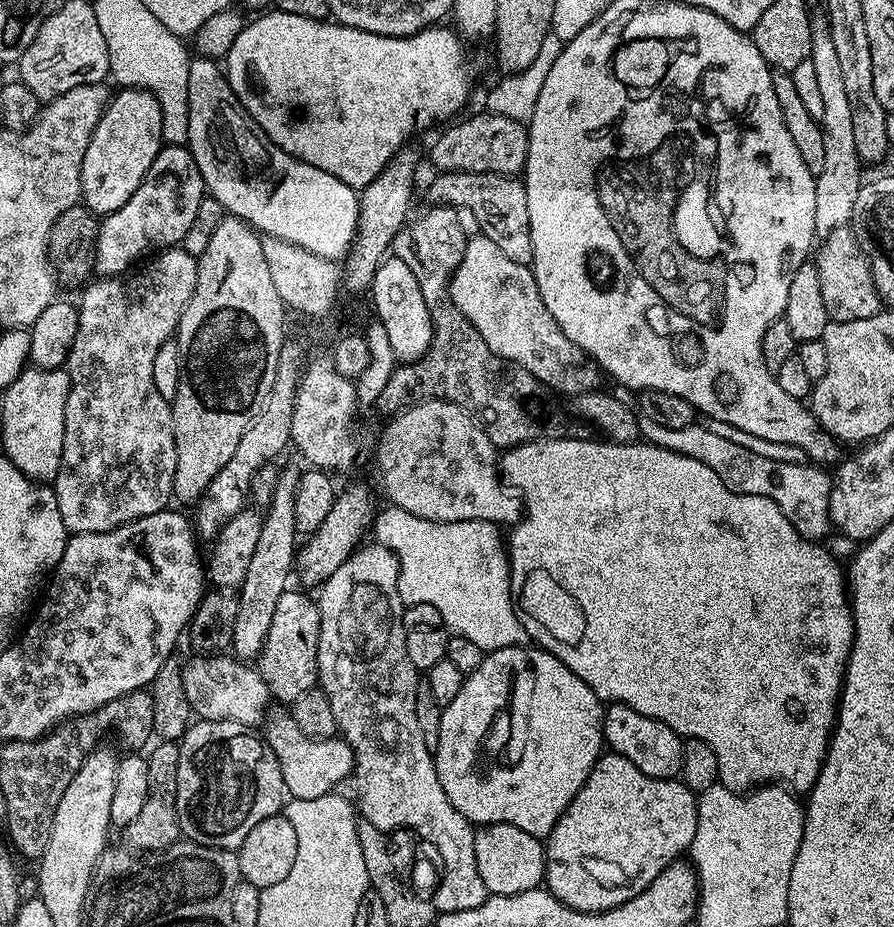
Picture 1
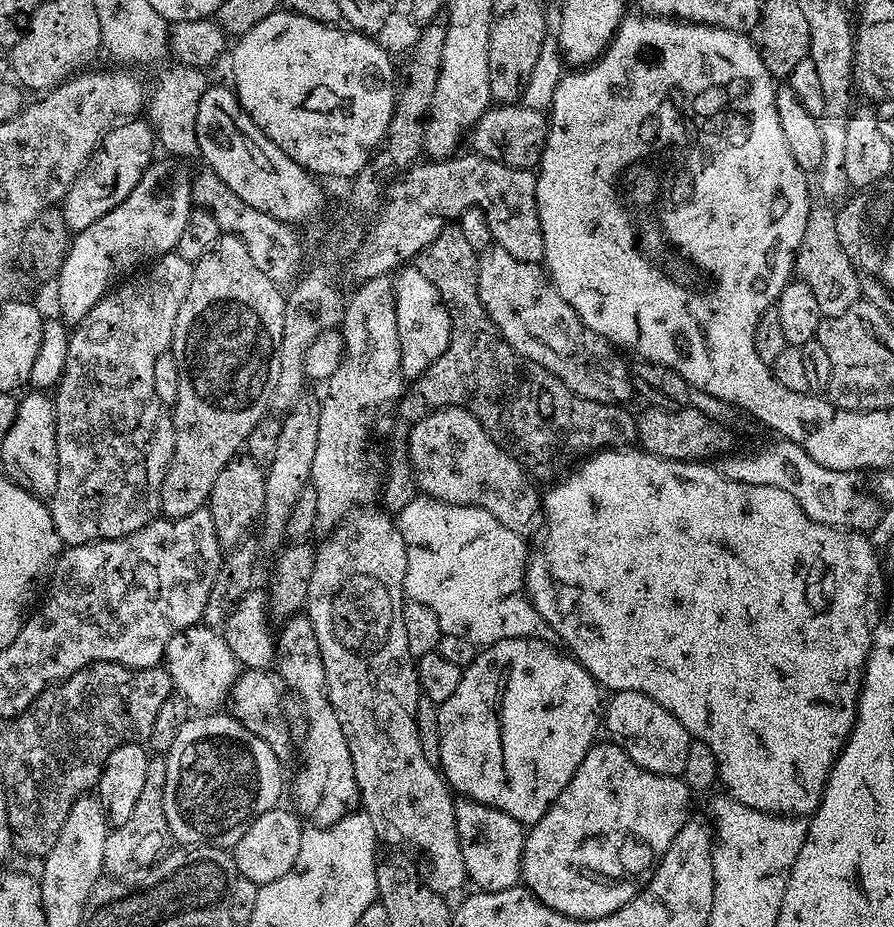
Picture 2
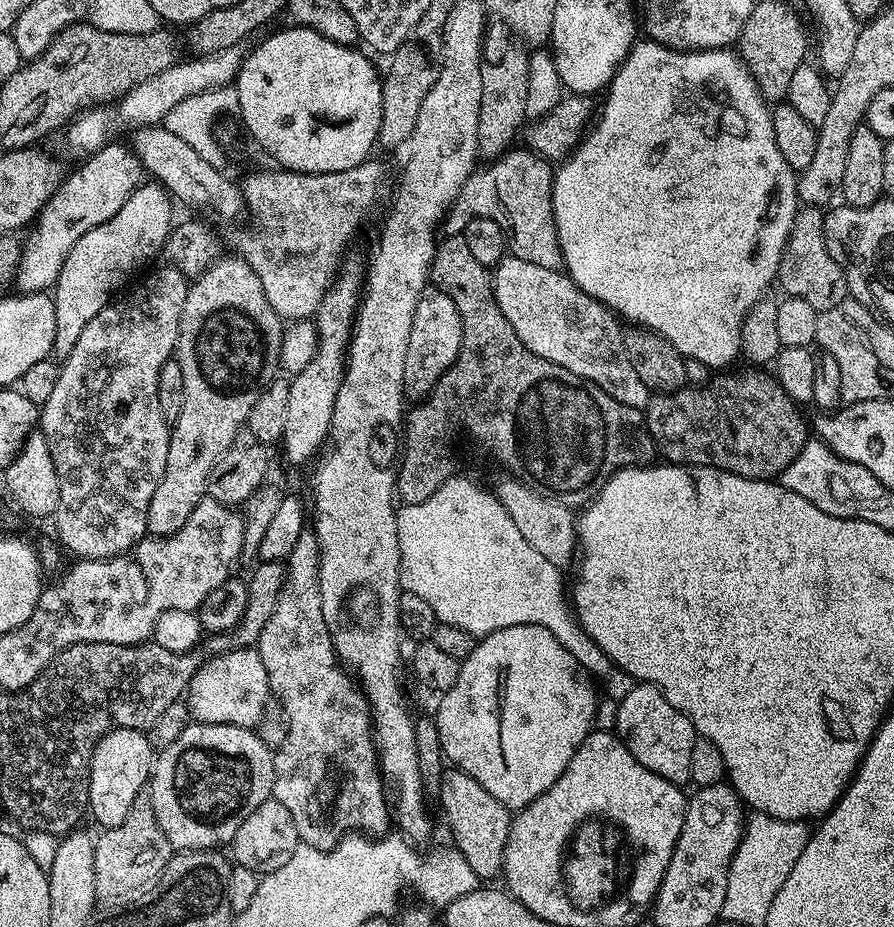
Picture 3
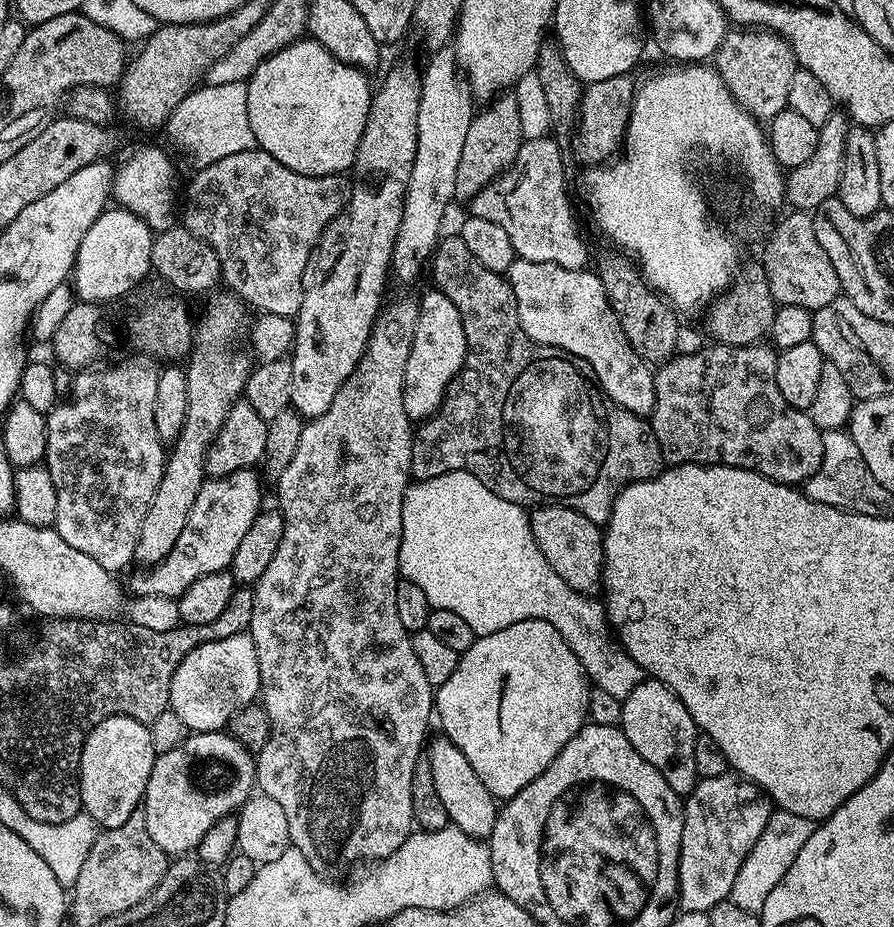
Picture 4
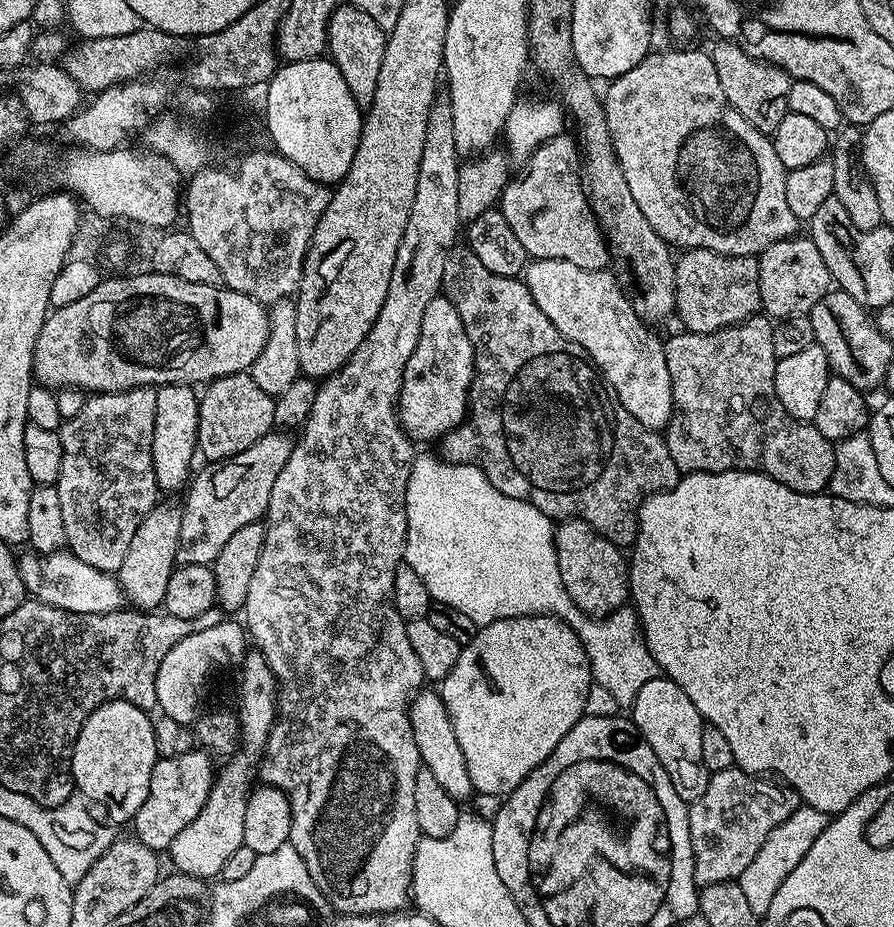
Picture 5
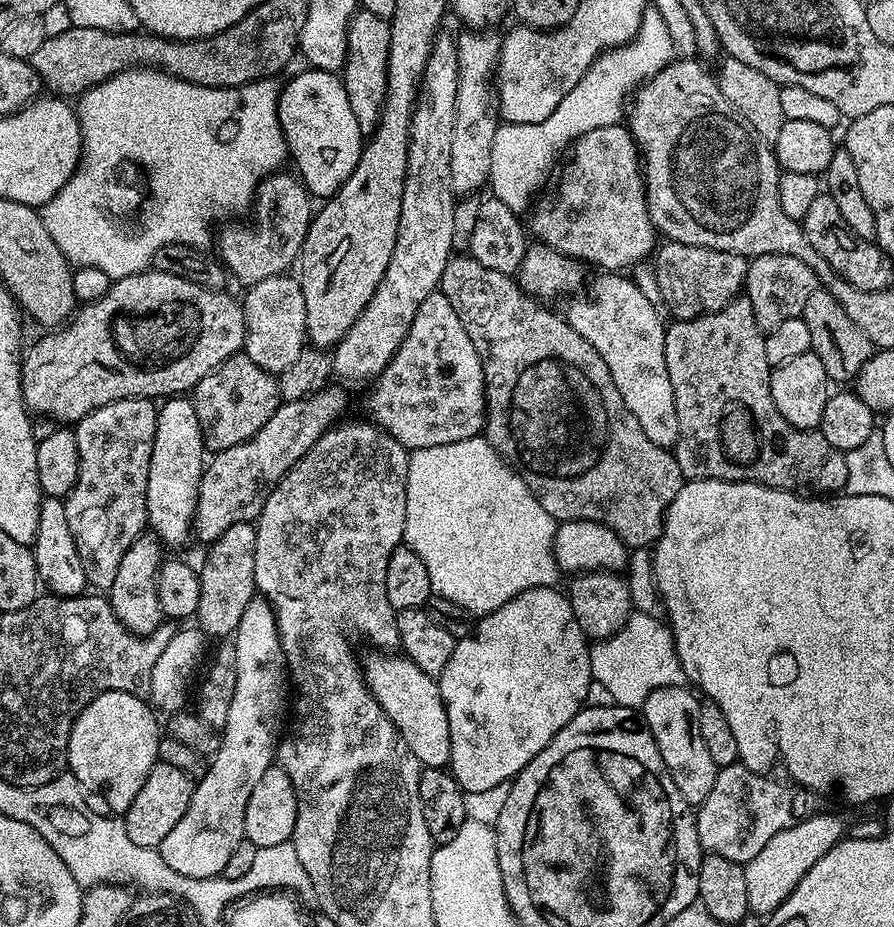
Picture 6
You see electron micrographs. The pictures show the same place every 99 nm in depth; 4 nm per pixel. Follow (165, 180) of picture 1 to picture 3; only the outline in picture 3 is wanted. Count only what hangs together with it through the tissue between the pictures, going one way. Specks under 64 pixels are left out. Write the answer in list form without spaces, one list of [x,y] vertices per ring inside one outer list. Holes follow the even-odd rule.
[[[155,182],[141,183],[130,198],[126,198],[126,206],[122,206],[114,218],[102,222],[102,226],[94,226],[94,230],[86,230],[86,234],[74,242],[74,250],[66,254],[66,262],[62,262],[62,270],[54,285],[53,361],[70,358],[70,350],[74,350],[82,330],[86,330],[86,322],[90,322],[98,310],[112,303],[117,293],[129,283],[127,280],[147,260],[163,253],[174,223],[172,207],[174,201],[163,186]]]

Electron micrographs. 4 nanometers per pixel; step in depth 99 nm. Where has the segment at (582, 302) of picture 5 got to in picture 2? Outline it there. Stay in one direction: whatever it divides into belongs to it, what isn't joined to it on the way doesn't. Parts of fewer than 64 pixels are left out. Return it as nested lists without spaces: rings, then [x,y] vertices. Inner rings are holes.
[[[492,246],[478,260],[478,294],[486,314],[518,355],[538,362],[587,400],[623,405],[633,399],[634,376],[624,365],[625,357],[582,323],[540,264],[516,260],[505,248]]]

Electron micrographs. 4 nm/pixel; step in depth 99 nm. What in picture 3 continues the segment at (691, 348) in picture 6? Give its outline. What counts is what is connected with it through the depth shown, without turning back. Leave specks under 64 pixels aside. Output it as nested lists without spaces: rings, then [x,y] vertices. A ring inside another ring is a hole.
[[[764,370],[736,372],[733,376],[720,374],[716,388],[732,400],[716,400],[708,386],[685,386],[677,392],[656,394],[648,401],[646,419],[656,451],[667,463],[691,464],[697,468],[717,468],[723,472],[733,472],[751,480],[771,480],[779,477],[790,466],[797,454],[804,449],[810,439],[810,430],[800,421],[797,405],[780,389],[775,375]]]

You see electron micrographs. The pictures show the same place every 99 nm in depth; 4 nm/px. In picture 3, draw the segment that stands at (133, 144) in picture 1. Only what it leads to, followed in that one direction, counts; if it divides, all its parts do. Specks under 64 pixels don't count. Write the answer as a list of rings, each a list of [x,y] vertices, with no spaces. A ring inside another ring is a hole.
[[[109,142],[98,151],[91,153],[81,168],[65,175],[55,194],[44,204],[44,209],[36,217],[23,241],[20,249],[20,264],[16,267],[15,287],[24,294],[40,294],[51,289],[62,270],[62,262],[66,262],[66,254],[74,250],[74,242],[86,234],[86,230],[94,230],[94,226],[102,226],[122,206],[126,206],[126,198],[142,183],[140,160],[135,156],[127,143]]]

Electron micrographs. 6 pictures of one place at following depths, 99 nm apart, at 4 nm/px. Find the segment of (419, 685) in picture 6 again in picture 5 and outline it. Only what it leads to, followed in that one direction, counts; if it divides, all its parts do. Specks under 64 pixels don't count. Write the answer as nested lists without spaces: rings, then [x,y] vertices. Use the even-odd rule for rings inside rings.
[[[421,690],[417,692],[412,703],[408,705],[410,726],[414,730],[414,742],[418,746],[420,763],[434,774],[434,779],[457,802],[464,802],[474,789],[470,782],[470,770],[466,770],[466,758],[462,758],[462,746],[458,746],[458,738],[454,738],[454,726],[450,722],[450,714],[446,710],[439,691]]]

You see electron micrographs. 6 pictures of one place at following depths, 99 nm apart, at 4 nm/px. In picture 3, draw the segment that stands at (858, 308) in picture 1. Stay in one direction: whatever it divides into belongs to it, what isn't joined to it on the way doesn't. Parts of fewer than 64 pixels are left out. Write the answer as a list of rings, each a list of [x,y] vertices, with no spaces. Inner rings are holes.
[[[804,206],[799,209],[794,218],[794,226],[788,235],[788,241],[784,247],[784,253],[780,259],[780,270],[778,273],[778,284],[789,296],[806,298],[810,306],[814,306],[817,312],[822,313],[830,310],[830,306],[838,306],[848,296],[848,283],[834,258],[830,258],[830,250],[826,250],[826,238],[824,237],[824,212],[816,206]]]

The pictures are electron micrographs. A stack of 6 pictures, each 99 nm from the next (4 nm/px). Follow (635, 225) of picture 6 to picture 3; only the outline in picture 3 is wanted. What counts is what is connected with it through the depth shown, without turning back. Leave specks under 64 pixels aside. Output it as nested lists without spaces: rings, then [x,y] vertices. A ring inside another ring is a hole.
[[[509,150],[503,156],[491,161],[487,166],[477,167],[462,186],[458,198],[454,198],[448,207],[448,215],[442,221],[444,236],[458,236],[473,217],[493,219],[504,232],[506,248],[509,253],[526,262],[534,262],[534,266],[556,268],[561,263],[560,244],[556,240],[556,227],[552,213],[552,177],[554,168],[549,161],[542,159],[531,150],[516,152]]]

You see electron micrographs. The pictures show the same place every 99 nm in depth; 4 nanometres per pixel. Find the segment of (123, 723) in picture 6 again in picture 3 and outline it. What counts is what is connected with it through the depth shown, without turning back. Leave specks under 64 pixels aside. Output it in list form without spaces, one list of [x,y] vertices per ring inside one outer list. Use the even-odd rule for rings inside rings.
[[[113,728],[94,746],[90,762],[88,812],[100,823],[101,829],[122,826],[134,798],[149,783],[154,763],[154,749],[147,735],[138,728]]]

